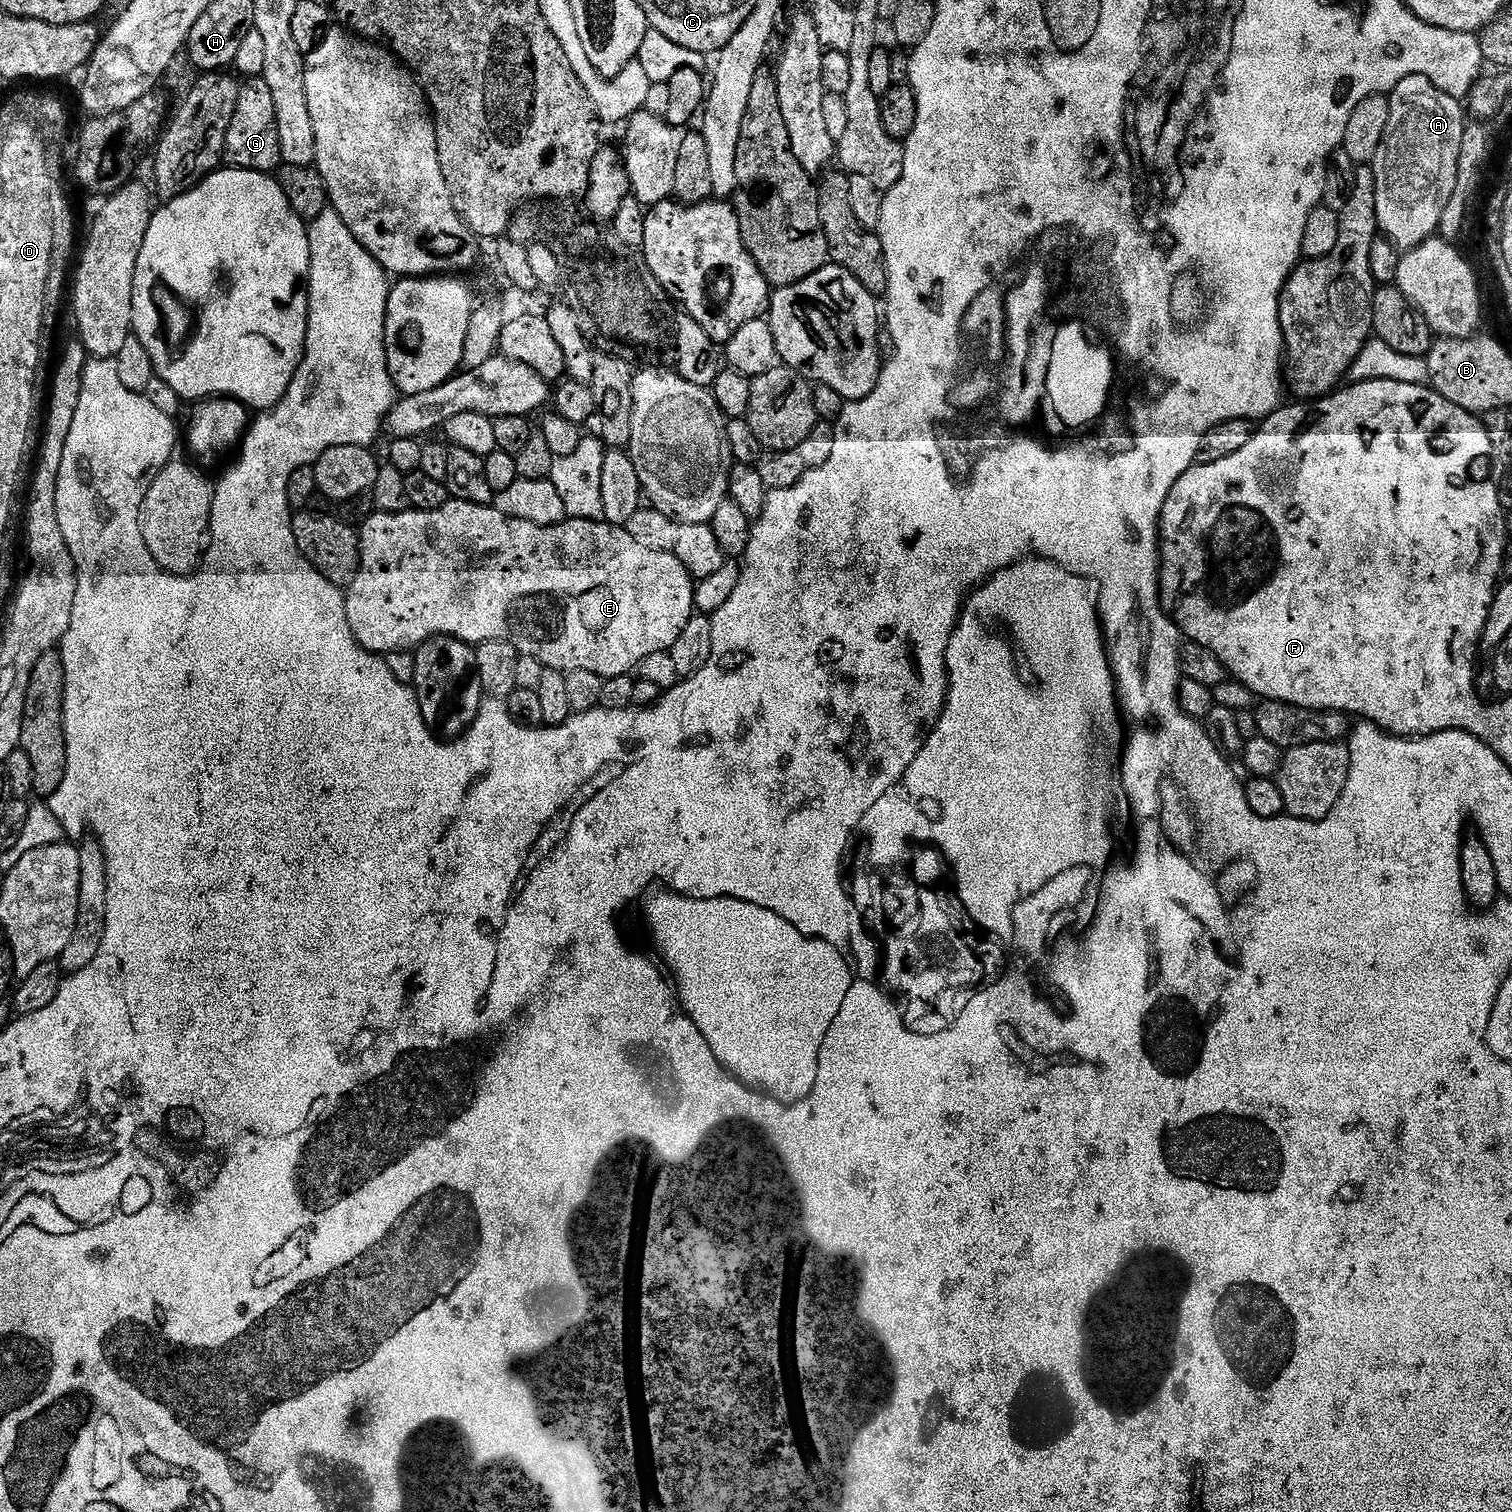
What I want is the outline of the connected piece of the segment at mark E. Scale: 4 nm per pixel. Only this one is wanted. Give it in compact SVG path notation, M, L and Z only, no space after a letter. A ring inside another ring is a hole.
M449 499L446 506L433 512L373 512L358 528L360 534L360 569L354 582L347 585L346 614L354 638L368 652L387 654L390 652L412 652L431 640L434 636L452 636L455 640L465 640L467 644L479 646L495 640L507 640L522 656L538 658L545 668L553 668L562 673L574 670L591 670L605 678L627 676L639 669L642 658L650 654L669 651L678 634L686 630L686 622L694 615L694 594L696 589L692 575L678 562L673 552L646 550L646 546L630 538L627 527L609 524L604 520L573 520L565 518L554 526L534 526L534 522L522 522L522 518L510 518L494 506L471 504Z

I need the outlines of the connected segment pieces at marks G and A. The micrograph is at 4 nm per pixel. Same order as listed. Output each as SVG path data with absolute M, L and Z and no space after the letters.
M248 78L240 85L238 106L230 118L230 130L226 130L224 160L233 168L245 168L265 174L275 173L281 167L274 94L270 94L270 86L266 86L262 78Z
M1422 74L1402 78L1388 101L1390 122L1370 165L1376 183L1376 226L1396 248L1407 250L1439 233L1442 213L1458 182L1465 109L1457 97L1438 90Z

